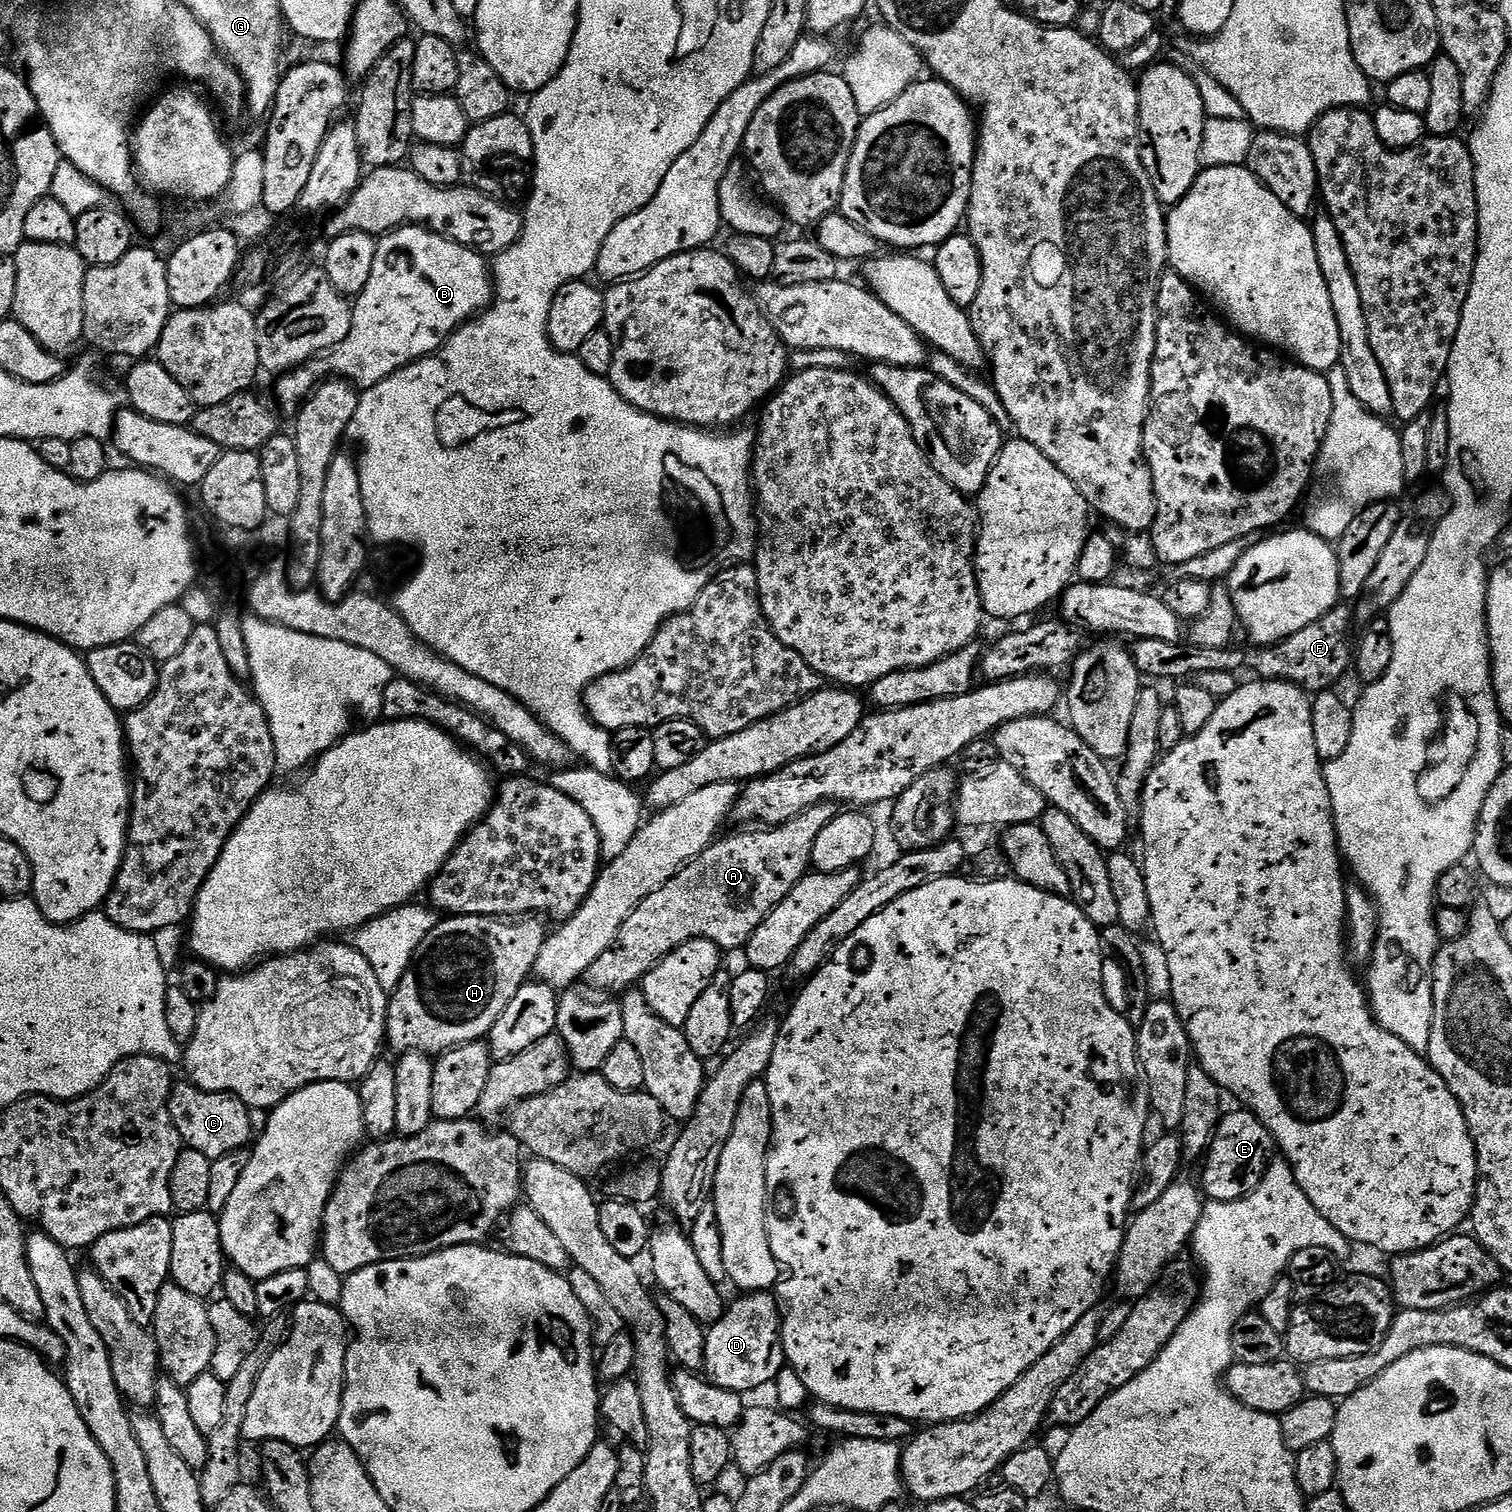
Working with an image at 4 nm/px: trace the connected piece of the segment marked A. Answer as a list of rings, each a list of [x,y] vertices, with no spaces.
[[[836,802],[815,804],[802,814],[790,818],[785,824],[740,830],[744,832],[717,839],[703,854],[695,856],[683,870],[674,874],[670,882],[654,890],[654,894],[650,894],[650,898],[642,901],[634,914],[630,914],[630,918],[622,922],[618,938],[614,938],[610,950],[601,954],[594,961],[594,966],[584,972],[583,983],[600,994],[623,994],[635,989],[643,981],[645,974],[654,970],[654,966],[658,966],[662,958],[666,958],[666,954],[698,938],[707,938],[722,950],[743,949],[750,934],[754,934],[754,930],[762,926],[762,918],[766,918],[766,914],[770,914],[770,910],[778,906],[778,902],[782,902],[782,898],[786,898],[786,894],[790,894],[794,886],[798,886],[802,877],[808,875],[812,868],[812,851],[814,842],[818,842],[818,834],[822,834],[822,829],[830,826],[832,819],[839,816],[841,811],[841,805]]]

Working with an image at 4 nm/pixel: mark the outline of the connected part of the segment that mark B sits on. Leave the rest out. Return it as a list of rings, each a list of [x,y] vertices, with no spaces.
[[[405,226],[385,232],[376,242],[370,282],[366,282],[366,286],[352,304],[350,334],[323,358],[310,360],[298,368],[293,368],[291,372],[283,373],[277,379],[280,381],[276,384],[275,403],[281,413],[299,412],[301,404],[329,374],[352,381],[360,390],[373,388],[378,382],[390,378],[390,374],[394,374],[400,368],[437,352],[463,324],[489,307],[493,299],[494,281],[489,261],[476,249],[462,246],[423,226]]]

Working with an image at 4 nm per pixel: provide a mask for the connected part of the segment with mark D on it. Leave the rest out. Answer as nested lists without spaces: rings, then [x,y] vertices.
[[[771,1291],[750,1292],[727,1305],[724,1316],[707,1329],[705,1338],[705,1371],[707,1379],[722,1386],[722,1390],[749,1394],[755,1388],[764,1388],[775,1381],[776,1376],[786,1367],[784,1358],[784,1320],[780,1316],[779,1303]]]

